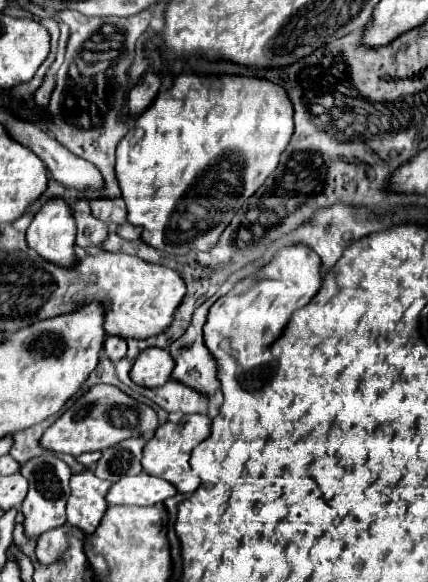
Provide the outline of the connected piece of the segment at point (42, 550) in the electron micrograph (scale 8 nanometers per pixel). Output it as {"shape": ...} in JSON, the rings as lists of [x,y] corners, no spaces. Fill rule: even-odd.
{"shape":[[[65,523],[63,527],[47,531],[45,535],[39,537],[37,547],[35,547],[35,555],[41,565],[51,565],[63,557],[63,553],[69,547],[69,539],[67,539],[69,531],[71,531],[71,525]]]}

